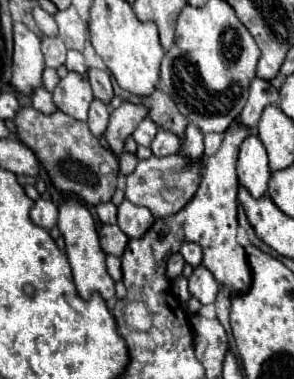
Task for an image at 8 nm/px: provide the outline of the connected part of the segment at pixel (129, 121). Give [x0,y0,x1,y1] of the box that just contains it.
[106,101,150,157]

